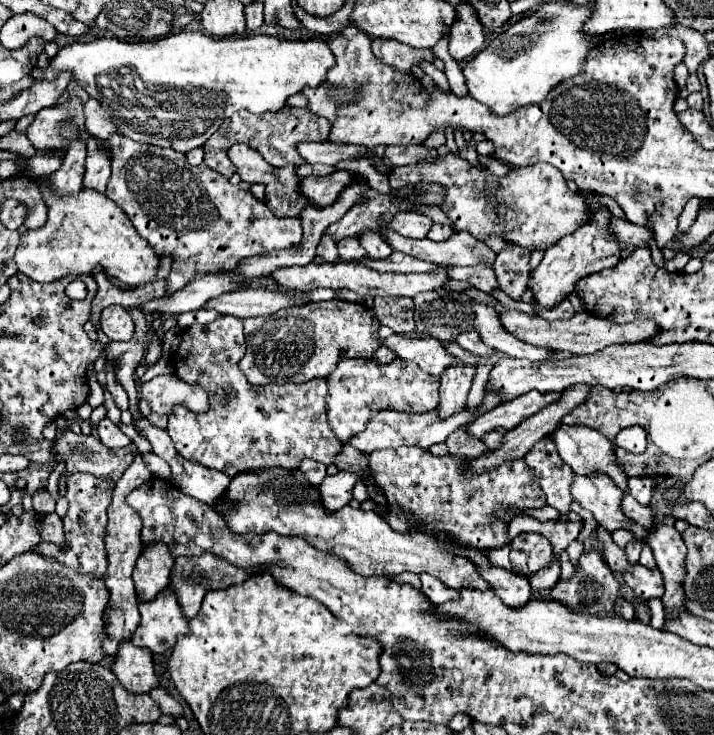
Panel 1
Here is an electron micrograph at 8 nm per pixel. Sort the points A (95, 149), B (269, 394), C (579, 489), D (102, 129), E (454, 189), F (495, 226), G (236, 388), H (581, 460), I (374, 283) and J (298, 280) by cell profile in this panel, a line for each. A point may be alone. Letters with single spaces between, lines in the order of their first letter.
A
B G
C
D
E F
H
I J

